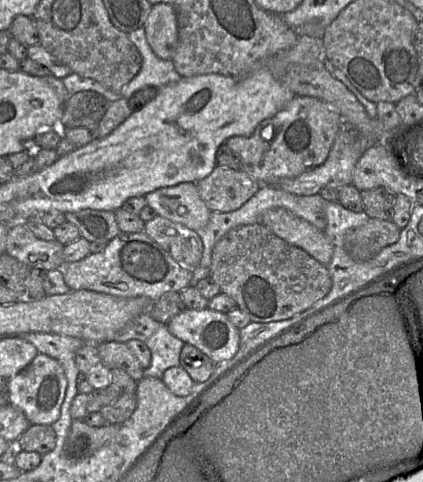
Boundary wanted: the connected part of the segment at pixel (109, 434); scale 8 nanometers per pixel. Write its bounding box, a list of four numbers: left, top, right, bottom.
[65,419,117,462]

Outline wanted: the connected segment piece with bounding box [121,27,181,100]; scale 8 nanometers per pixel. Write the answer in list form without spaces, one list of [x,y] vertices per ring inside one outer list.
[[[143,27],[128,34],[129,39],[137,48],[142,65],[139,72],[123,87],[121,94],[127,100],[144,87],[161,88],[174,84],[181,79],[171,60],[163,60],[155,55],[146,39]]]

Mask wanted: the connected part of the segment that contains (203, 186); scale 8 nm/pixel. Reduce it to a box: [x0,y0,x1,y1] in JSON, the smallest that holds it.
[195,166,260,212]

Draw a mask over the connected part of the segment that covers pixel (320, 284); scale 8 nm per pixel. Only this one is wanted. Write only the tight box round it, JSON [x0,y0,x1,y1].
[209,224,331,322]

